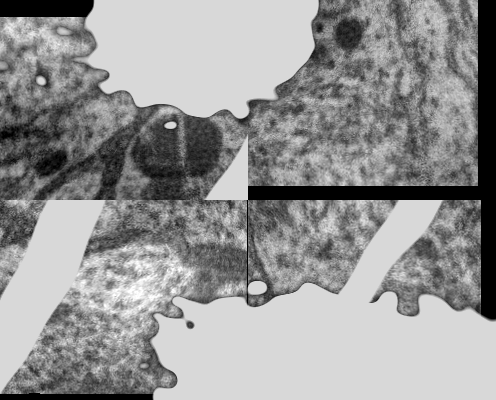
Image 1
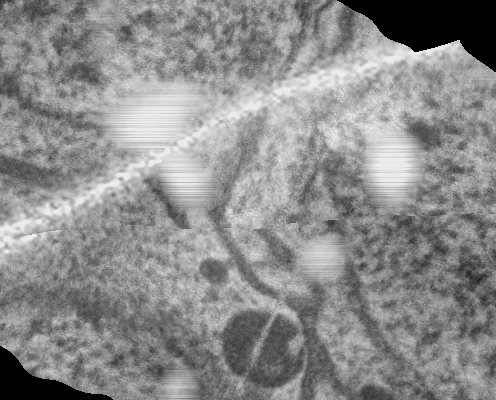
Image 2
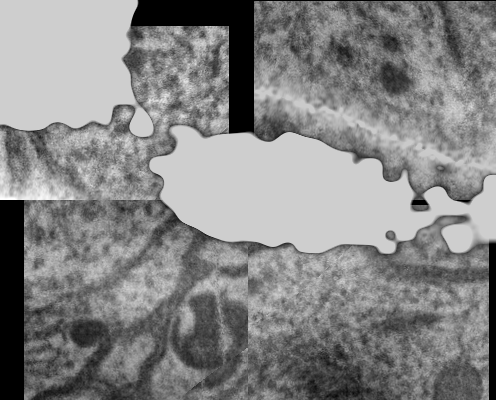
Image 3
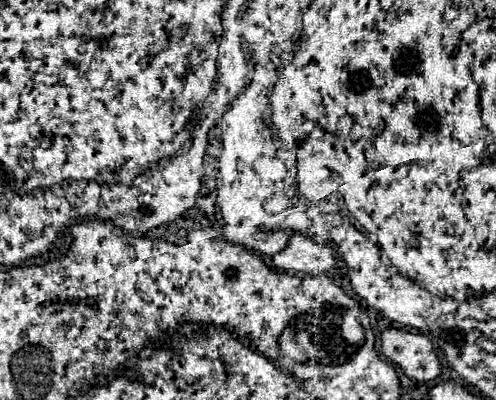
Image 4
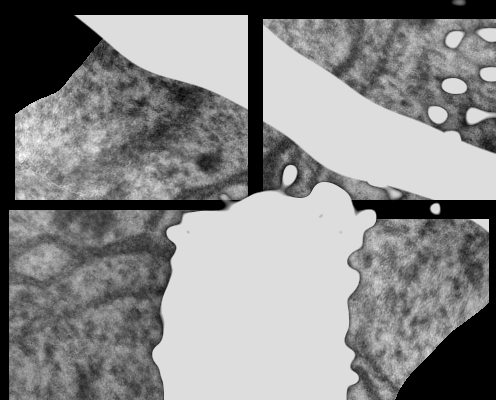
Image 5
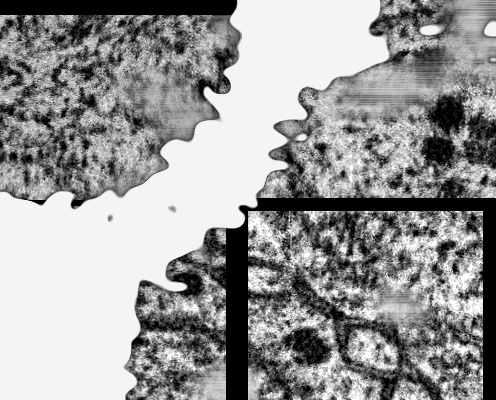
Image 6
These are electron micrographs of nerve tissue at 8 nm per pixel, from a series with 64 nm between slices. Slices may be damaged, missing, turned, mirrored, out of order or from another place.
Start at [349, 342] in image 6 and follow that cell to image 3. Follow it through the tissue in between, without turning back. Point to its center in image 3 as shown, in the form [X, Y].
[120, 366]

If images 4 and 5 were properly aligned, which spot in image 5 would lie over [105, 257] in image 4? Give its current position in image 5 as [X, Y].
[311, 51]

